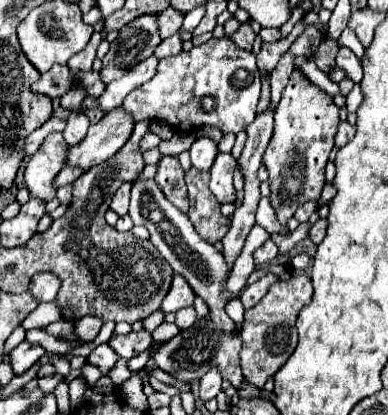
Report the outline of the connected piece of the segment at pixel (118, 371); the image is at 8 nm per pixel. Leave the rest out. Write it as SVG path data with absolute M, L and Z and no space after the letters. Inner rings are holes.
M119 358L108 376L116 386L120 386L123 382L132 376L132 372L127 367L128 360Z

